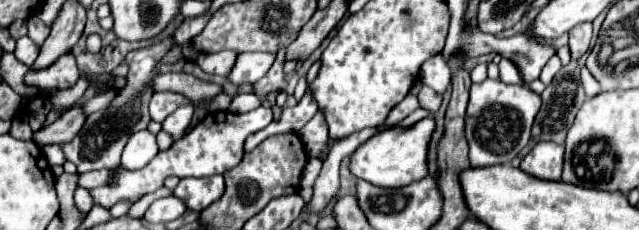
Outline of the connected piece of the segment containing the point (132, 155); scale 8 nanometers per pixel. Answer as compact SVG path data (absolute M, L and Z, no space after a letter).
M142 129L128 137L120 165L124 165L126 169L140 169L146 163L150 163L156 157L156 153L158 153L156 137L148 129Z

